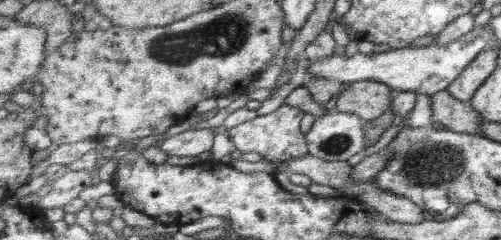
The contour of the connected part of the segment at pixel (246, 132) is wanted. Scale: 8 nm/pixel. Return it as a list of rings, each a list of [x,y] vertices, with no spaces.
[[[283,104],[275,112],[258,116],[256,119],[238,127],[229,128],[230,135],[241,152],[252,153],[253,151],[261,154],[269,161],[285,163],[285,161],[309,154],[309,138],[307,133],[302,131],[304,117],[306,117],[306,112],[302,109]]]

